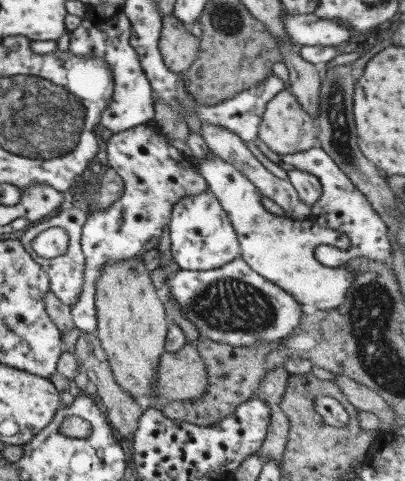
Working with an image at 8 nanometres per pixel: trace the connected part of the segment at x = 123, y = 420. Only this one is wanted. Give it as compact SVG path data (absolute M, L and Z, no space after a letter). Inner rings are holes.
M84 334L80 336L80 340L76 340L76 346L74 346L74 354L76 358L82 362L86 374L88 374L88 382L94 384L96 388L96 396L100 398L102 406L106 408L106 420L108 424L122 436L122 438L134 438L134 432L138 430L138 420L142 416L142 408L114 382L114 374L110 372L110 366L108 366L108 360L106 360L106 354L100 346L100 340L96 334Z

